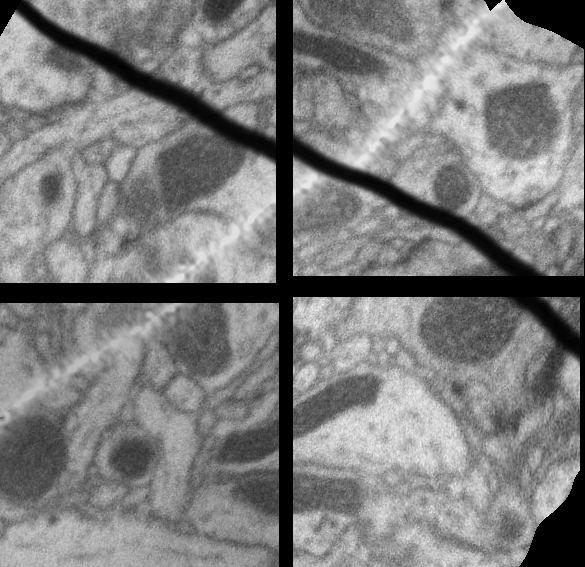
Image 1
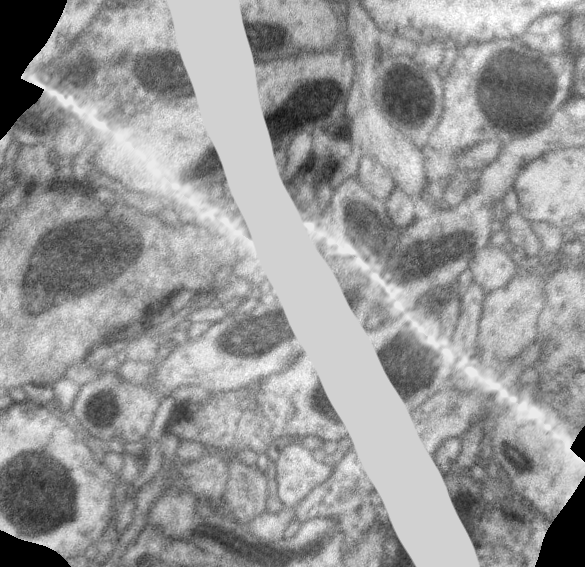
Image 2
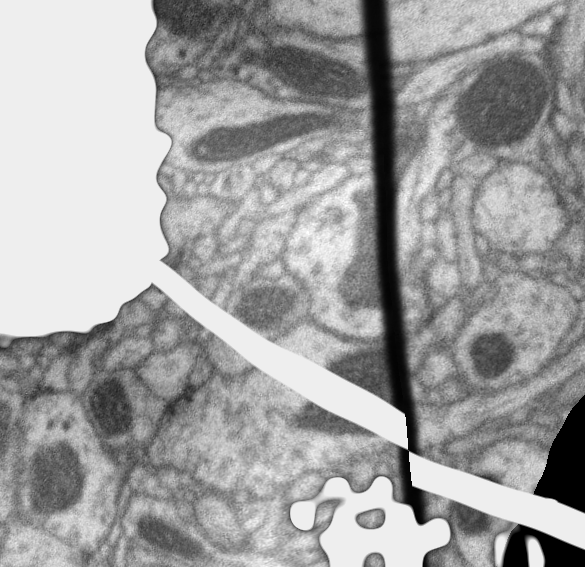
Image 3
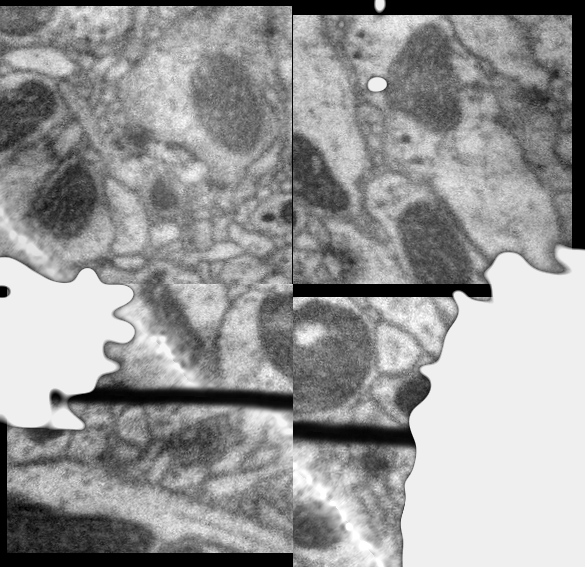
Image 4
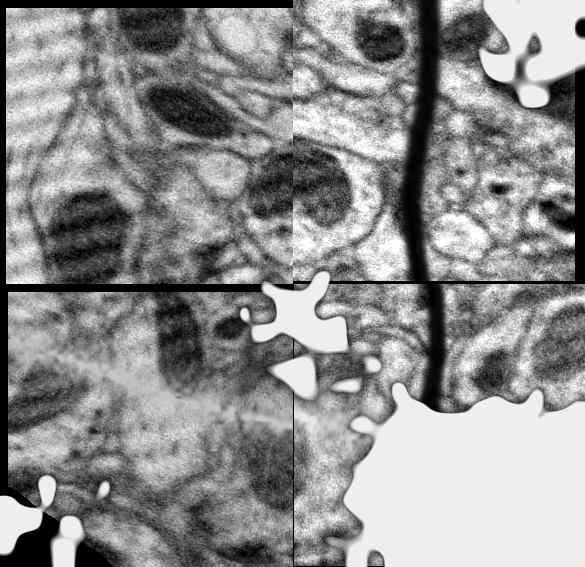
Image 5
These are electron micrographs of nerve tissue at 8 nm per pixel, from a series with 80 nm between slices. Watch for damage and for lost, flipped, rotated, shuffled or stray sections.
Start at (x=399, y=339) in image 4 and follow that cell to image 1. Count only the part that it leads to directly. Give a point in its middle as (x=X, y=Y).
(x=184, y=394)

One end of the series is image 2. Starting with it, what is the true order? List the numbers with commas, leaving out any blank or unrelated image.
2, 1, 3, 5, 4

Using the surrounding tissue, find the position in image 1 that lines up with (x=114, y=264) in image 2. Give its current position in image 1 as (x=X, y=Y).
(x=441, y=310)

